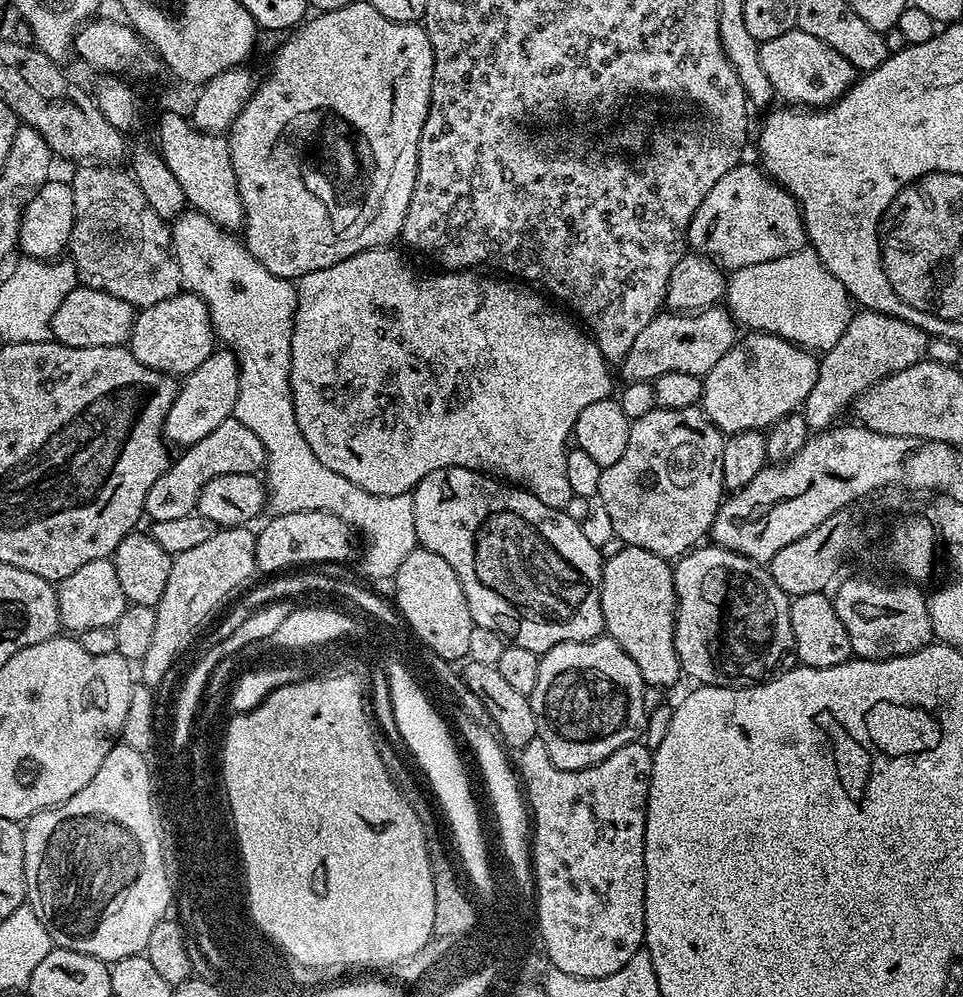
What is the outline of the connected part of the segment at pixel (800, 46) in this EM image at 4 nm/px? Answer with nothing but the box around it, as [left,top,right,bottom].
[760,28,856,110]

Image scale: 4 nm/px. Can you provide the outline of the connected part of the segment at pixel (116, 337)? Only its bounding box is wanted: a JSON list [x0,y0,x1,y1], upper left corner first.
[51,286,137,346]

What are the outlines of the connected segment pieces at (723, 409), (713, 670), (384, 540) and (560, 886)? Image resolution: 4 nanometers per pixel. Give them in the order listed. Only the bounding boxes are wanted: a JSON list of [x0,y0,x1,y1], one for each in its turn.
[[702,331,820,434],[672,546,794,688],[170,210,418,580],[518,738,653,980]]

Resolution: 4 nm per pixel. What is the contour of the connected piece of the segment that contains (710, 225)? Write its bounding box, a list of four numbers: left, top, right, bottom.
[688,162,805,270]

